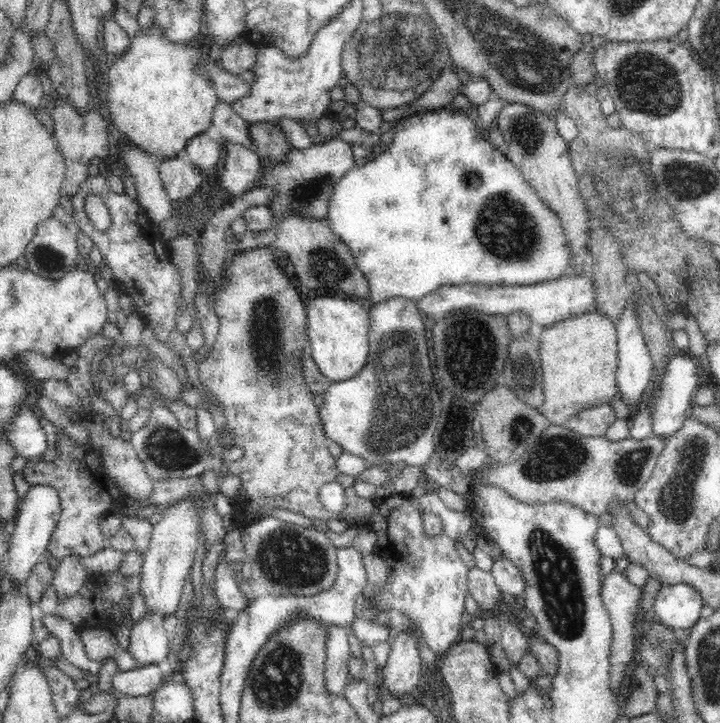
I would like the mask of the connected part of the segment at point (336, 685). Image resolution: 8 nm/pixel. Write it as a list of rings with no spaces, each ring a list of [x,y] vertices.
[[[327,625],[326,652],[326,689],[331,696],[340,697],[344,693],[349,674],[350,645],[347,627]]]

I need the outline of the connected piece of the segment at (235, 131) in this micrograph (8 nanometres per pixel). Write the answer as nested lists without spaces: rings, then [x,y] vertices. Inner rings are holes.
[[[218,100],[214,107],[213,125],[226,141],[244,145],[255,152],[247,127],[249,123],[234,111],[231,104]]]

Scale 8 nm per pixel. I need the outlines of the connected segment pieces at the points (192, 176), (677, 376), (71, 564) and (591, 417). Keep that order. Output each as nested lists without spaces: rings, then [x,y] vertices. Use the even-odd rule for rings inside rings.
[[[182,150],[174,159],[161,160],[159,173],[167,198],[172,202],[186,202],[198,194],[204,184],[210,184],[210,180],[200,175],[186,150]]]
[[[675,351],[675,354],[666,365],[666,372],[661,380],[661,387],[655,398],[653,436],[667,440],[678,432],[678,429],[684,424],[686,417],[689,416],[688,412],[692,407],[691,398],[696,390],[698,390],[698,387],[701,386],[698,382],[700,382],[698,380],[698,370],[696,369],[696,364],[692,362],[692,355],[690,358],[688,355]]]
[[[69,555],[57,566],[53,576],[53,587],[59,598],[70,598],[84,588],[85,576],[89,573],[82,565],[82,558],[78,555]]]
[[[605,403],[572,416],[566,427],[584,437],[604,437],[610,424],[616,420],[611,404]]]

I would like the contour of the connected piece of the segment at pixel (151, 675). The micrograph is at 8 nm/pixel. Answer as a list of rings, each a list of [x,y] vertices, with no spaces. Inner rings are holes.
[[[157,664],[141,665],[126,672],[117,671],[113,676],[112,689],[130,697],[147,696],[160,688],[165,675]]]

